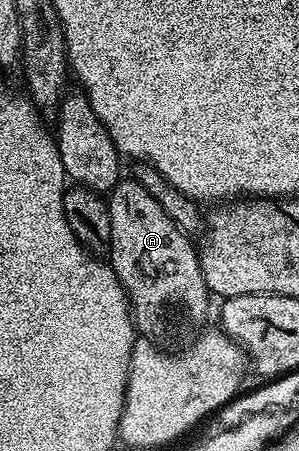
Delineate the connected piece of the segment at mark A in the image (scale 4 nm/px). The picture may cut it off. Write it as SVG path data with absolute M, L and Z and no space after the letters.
M121 179L107 194L108 210L110 211L110 264L115 271L120 286L128 294L128 303L134 318L134 325L143 336L155 339L157 342L172 341L179 333L195 334L201 328L200 324L208 317L208 297L210 290L202 275L200 254L197 246L187 232L179 229L166 215L166 211L135 179Z

